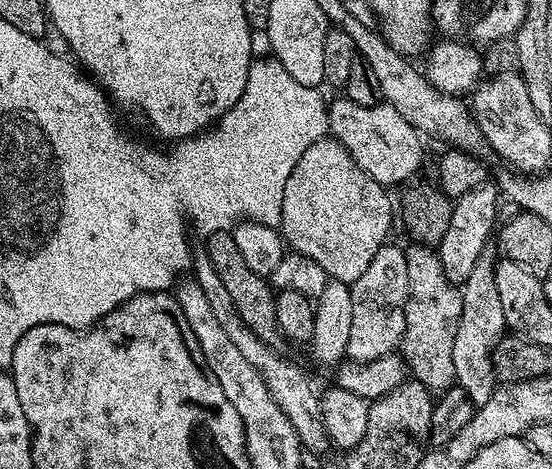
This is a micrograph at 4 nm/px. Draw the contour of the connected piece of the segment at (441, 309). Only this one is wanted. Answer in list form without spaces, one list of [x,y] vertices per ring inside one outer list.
[[[416,244],[410,245],[410,247],[405,250],[410,288],[405,301],[405,331],[401,337],[399,353],[405,360],[412,381],[423,384],[430,392],[444,392],[455,382],[456,370],[452,355],[455,343],[453,333],[459,328],[461,292],[443,272],[440,253],[434,247]]]

